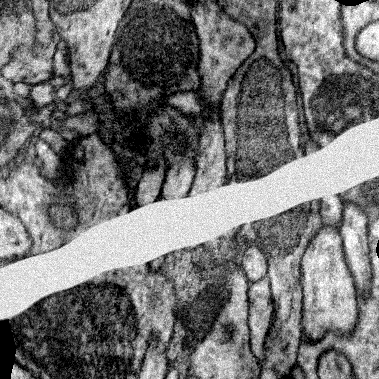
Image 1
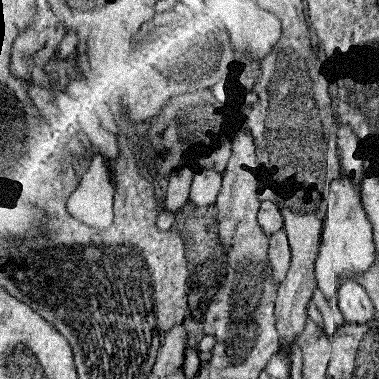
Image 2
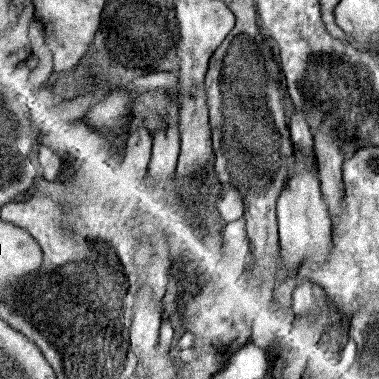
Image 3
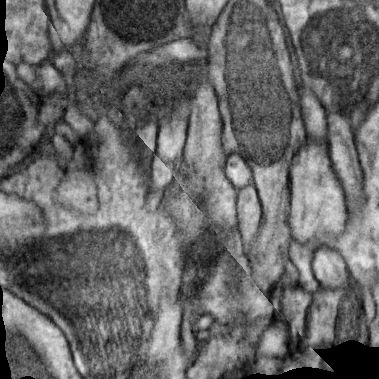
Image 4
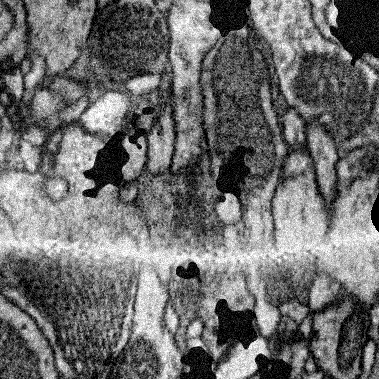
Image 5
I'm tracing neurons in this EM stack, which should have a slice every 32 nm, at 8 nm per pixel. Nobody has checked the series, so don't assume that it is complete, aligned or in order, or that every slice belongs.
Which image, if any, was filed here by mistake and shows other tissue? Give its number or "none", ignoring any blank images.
none

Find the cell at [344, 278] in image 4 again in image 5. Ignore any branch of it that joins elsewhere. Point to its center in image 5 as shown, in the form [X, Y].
[325, 290]

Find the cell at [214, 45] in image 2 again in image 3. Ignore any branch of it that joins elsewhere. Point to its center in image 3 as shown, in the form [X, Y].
[138, 33]

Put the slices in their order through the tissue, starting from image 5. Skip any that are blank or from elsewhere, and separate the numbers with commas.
5, 3, 1, 4, 2

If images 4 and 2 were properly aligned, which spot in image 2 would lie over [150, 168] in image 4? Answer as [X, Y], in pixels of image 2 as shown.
[167, 184]

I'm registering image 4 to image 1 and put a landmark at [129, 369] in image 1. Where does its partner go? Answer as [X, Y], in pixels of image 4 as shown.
[143, 310]

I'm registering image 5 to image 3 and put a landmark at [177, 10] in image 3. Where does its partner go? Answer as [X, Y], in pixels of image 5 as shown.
[169, 12]

